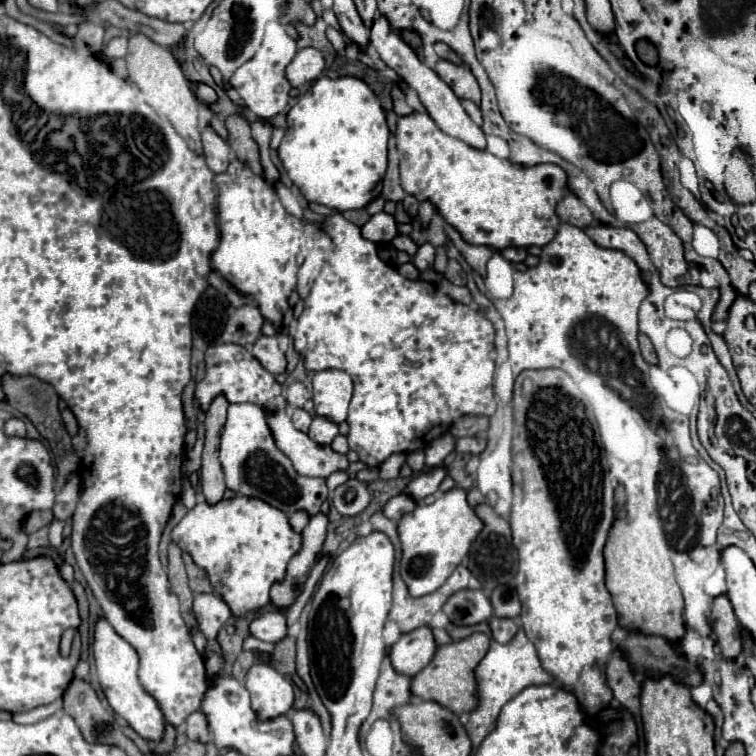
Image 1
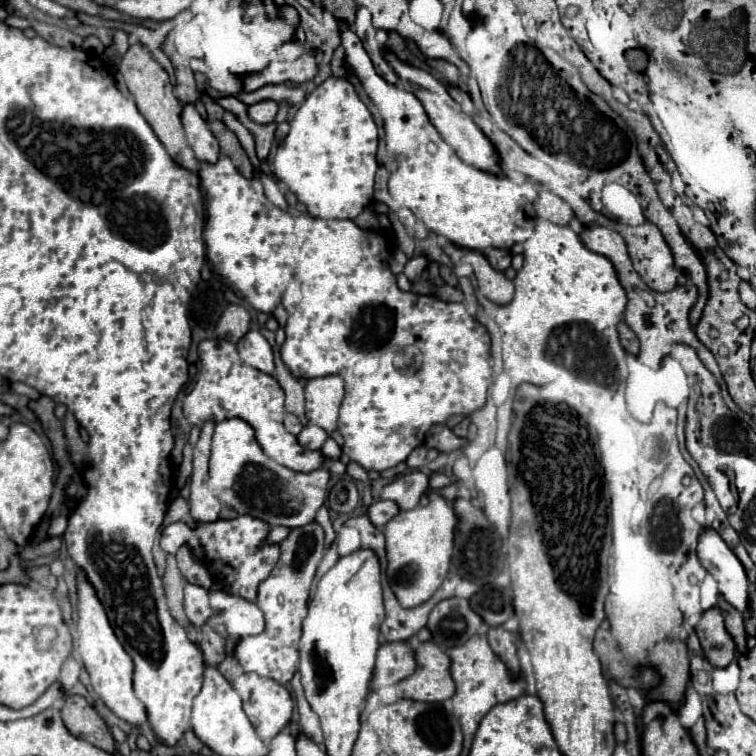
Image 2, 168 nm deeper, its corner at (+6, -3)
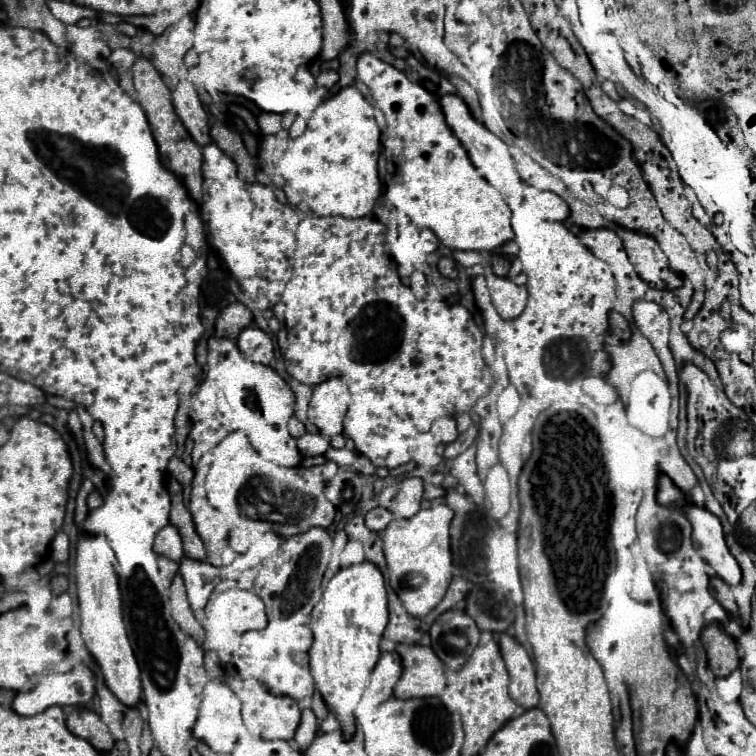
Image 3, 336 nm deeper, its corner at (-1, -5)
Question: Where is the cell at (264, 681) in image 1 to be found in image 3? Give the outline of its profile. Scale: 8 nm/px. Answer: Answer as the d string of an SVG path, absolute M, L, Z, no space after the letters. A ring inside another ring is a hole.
M232 679L232 689L242 701L242 717L246 725L260 725L262 739L292 739L300 723L300 707L296 699L288 695L274 695L256 679Z

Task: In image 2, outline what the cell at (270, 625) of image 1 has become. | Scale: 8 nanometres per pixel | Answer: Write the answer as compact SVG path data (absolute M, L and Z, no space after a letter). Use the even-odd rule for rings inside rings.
M213 591L211 609L223 617L227 633L233 637L247 637L247 635L257 635L261 629L265 629L265 619L261 609L239 595L231 595L227 591Z

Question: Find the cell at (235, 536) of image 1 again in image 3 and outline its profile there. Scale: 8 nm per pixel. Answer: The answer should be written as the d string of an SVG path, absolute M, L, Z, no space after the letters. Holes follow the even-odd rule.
M166 525L158 531L154 541L154 551L162 553L174 561L182 559L182 537L174 525Z

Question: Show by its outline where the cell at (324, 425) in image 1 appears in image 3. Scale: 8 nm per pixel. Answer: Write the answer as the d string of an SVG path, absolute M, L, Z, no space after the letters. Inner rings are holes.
M306 433L298 439L298 449L304 457L314 457L314 455L324 455L328 451L330 443L322 433Z

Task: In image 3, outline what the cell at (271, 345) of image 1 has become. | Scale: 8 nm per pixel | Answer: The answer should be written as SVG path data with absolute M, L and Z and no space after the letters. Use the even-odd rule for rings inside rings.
M248 327L238 335L238 349L252 363L272 365L274 361L274 343L258 327Z

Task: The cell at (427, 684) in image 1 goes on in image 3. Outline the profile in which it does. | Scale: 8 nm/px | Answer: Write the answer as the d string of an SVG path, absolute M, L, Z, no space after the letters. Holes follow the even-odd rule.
M398 645L396 653L402 657L402 677L394 687L394 697L440 697L446 689L444 663L438 655L424 645ZM406 655L406 663L404 663Z

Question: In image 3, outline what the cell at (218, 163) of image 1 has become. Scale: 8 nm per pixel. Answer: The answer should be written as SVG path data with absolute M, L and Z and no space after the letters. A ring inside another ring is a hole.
M180 81L172 93L172 101L174 101L174 109L180 117L180 121L184 123L184 127L192 135L192 139L202 147L210 145L212 137L210 137L208 113L204 111L194 85L190 81Z

